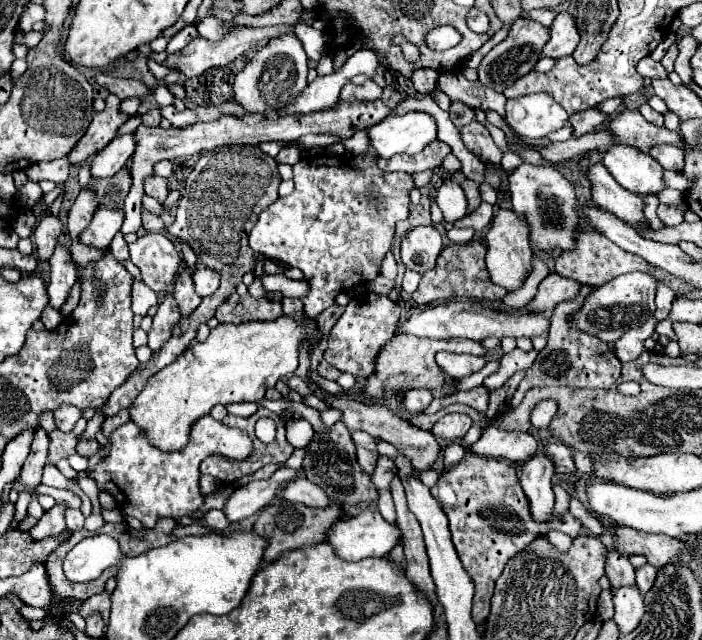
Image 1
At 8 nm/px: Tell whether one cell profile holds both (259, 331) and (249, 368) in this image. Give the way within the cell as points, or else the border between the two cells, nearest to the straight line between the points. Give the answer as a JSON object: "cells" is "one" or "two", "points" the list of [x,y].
{"cells":"one","points":[[256,350]]}

